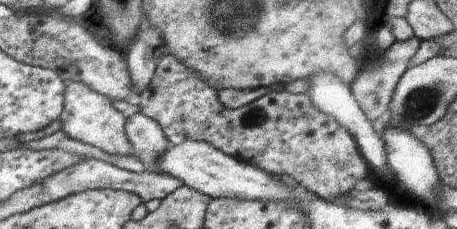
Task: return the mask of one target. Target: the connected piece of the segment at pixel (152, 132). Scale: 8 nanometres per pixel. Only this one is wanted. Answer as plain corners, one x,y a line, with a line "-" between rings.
139,111
126,119
124,127
126,137
129,139
132,146
131,154
144,164
145,170
161,173
156,168
156,158
171,145
168,143
163,130
161,130
160,124
156,120
145,116
141,111

